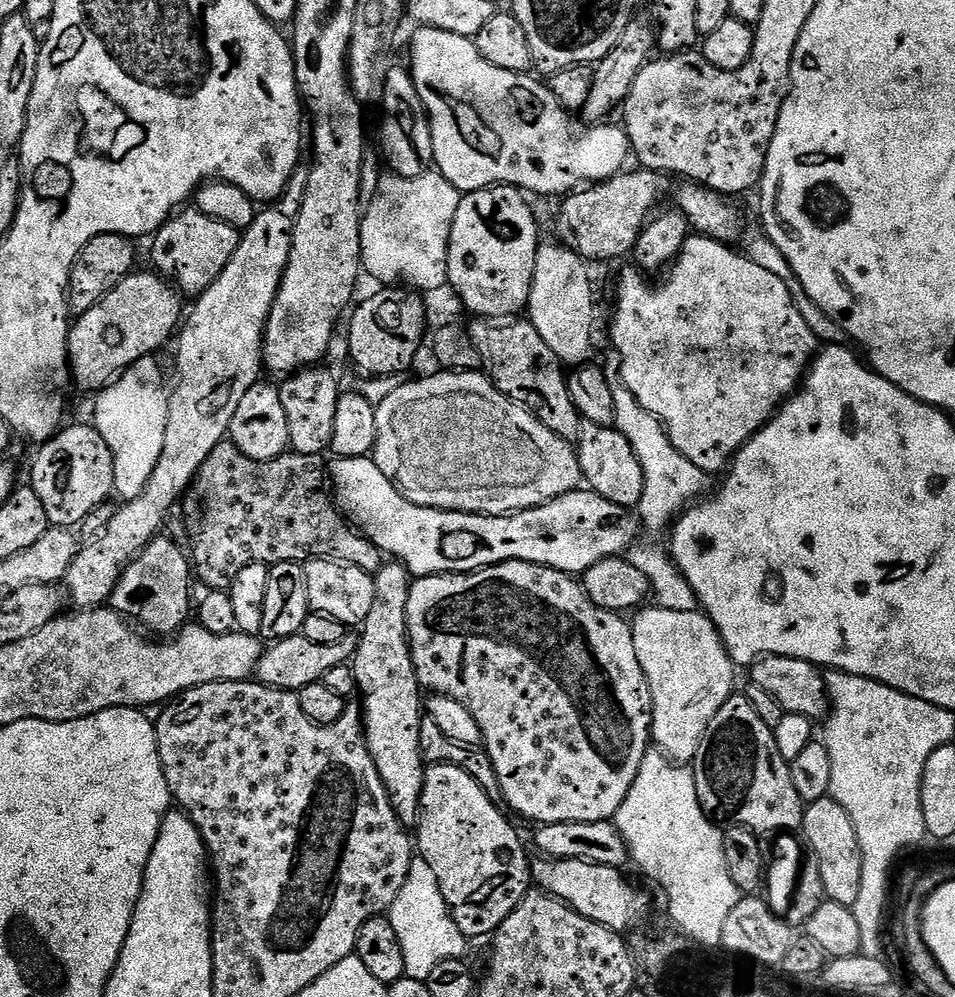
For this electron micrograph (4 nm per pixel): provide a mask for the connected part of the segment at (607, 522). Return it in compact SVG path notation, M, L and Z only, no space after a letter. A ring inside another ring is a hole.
M366 456L335 457L327 465L326 472L330 477L335 503L344 519L357 532L367 536L381 553L388 555L389 552L392 555L389 557L403 564L416 578L438 576L441 572L477 572L480 568L505 564L507 560L525 560L559 572L582 574L602 558L624 556L637 543L636 535L642 532L639 519L630 514L629 509L614 502L606 502L606 498L591 490L568 492L565 496L554 498L537 508L528 508L525 512L506 516L479 516L473 512L447 512L441 508L427 508L410 502L388 481L386 474L378 470L376 461Z

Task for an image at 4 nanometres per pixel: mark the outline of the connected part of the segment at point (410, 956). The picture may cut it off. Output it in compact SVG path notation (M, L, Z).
M419 856L413 857L406 882L398 892L388 911L391 925L402 945L402 956L405 958L405 977L410 980L427 981L430 972L439 962L448 959L461 959L467 955L468 938L458 930L457 924L449 913L445 899L438 887L438 878L434 870Z

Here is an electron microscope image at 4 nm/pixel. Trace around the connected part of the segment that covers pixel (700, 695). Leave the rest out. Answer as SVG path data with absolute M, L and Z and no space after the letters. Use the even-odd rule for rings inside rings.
M644 606L631 617L630 623L634 651L638 653L638 662L642 662L642 670L652 695L651 743L673 764L691 765L698 754L698 746L702 746L706 726L714 722L714 714L718 714L718 710L722 710L722 706L734 695L735 688L732 687L736 684L737 669L724 649L714 622L703 611L679 612L659 606Z

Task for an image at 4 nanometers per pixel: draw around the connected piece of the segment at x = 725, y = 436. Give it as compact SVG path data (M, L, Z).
M689 235L676 263L667 269L663 277L665 280L661 284L647 284L644 281L647 279L635 267L629 266L620 276L616 309L612 312L612 325L608 328L609 334L612 335L611 351L617 352L622 358L622 378L626 390L630 390L634 398L638 398L638 406L642 406L642 410L654 414L654 418L660 420L673 446L683 456L690 458L690 462L694 462L698 470L709 474L720 471L723 473L735 460L736 453L743 444L776 415L780 405L799 389L818 351L814 330L808 325L806 318L798 314L798 306L794 306L794 298L790 298L788 284L782 282L782 278L778 278L776 274L770 274L770 270L758 266L758 262L754 262L747 254L740 253L739 256L732 248L734 247L712 240L708 236Z

